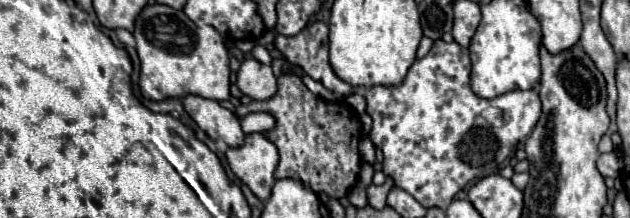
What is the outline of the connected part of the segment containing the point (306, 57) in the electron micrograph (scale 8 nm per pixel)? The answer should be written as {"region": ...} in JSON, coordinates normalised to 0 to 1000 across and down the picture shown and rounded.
{"region":[[[498,101],[470,165],[438,165],[435,211],[454,257],[454,275],[473,294],[489,349],[511,376],[521,413],[543,440],[565,422],[562,394],[540,367],[521,284],[521,110]]]}

